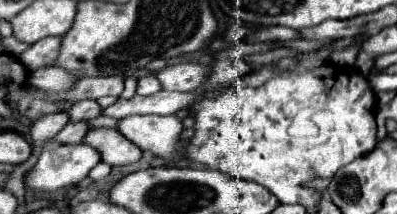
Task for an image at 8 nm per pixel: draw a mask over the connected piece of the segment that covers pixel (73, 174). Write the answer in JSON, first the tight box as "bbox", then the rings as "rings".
{"bbox":[25,141,99,193],"rings":[[[45,141],[37,165],[27,173],[25,187],[35,193],[53,193],[77,185],[99,163],[99,153],[89,145],[59,145]]]}

